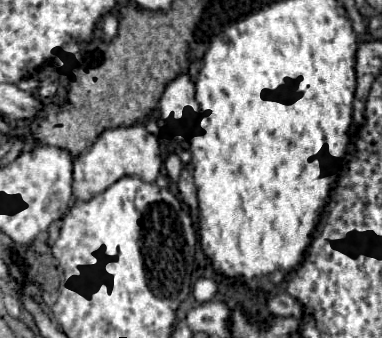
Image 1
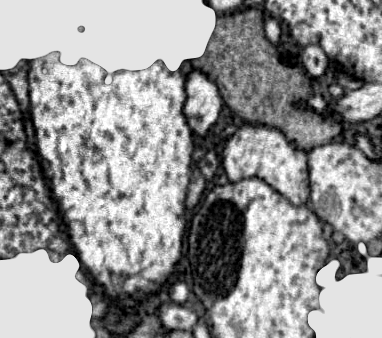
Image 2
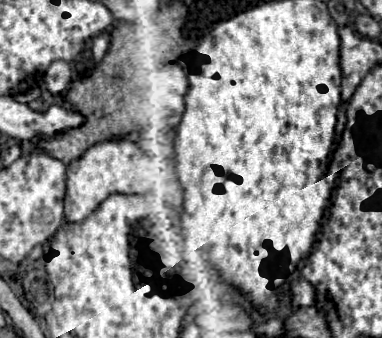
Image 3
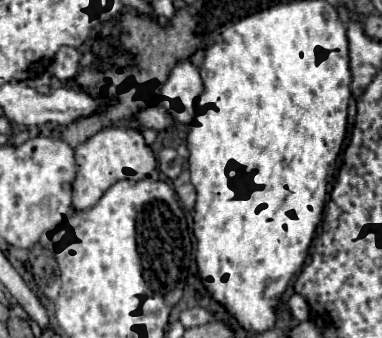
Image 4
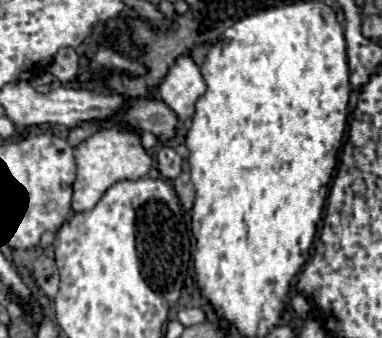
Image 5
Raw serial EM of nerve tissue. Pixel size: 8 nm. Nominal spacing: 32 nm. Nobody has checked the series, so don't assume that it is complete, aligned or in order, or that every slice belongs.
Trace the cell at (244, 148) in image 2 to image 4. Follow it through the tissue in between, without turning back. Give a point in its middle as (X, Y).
(116, 153)

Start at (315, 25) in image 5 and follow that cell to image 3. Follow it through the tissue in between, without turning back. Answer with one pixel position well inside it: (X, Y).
(264, 97)

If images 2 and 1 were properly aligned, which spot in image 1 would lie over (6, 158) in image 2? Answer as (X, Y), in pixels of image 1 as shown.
(375, 158)

